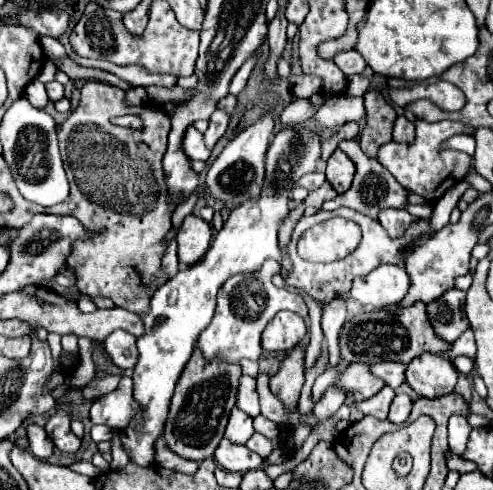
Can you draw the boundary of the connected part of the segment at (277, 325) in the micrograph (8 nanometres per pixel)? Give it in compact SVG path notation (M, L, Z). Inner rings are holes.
M280 311L262 333L262 347L266 351L290 351L306 335L304 319L292 311Z

